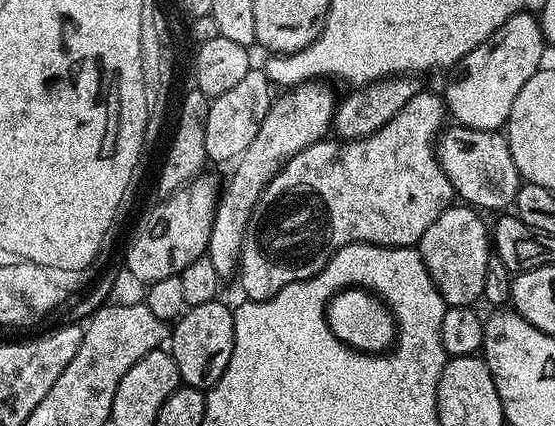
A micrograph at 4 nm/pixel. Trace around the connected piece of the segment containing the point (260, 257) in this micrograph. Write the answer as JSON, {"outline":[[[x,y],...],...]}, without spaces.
{"outline":[[[419,93],[412,99],[408,99],[408,103],[404,103],[404,107],[400,107],[400,111],[396,111],[396,115],[392,119],[388,119],[388,123],[384,123],[384,127],[380,127],[380,131],[376,131],[369,137],[362,140],[347,140],[343,143],[338,139],[323,139],[317,141],[316,144],[308,146],[304,151],[300,151],[294,157],[291,157],[282,170],[266,184],[265,196],[271,197],[272,200],[278,201],[278,233],[274,233],[270,237],[270,246],[261,245],[254,239],[247,239],[242,245],[242,260],[240,262],[240,278],[242,277],[242,289],[246,292],[245,296],[252,301],[266,301],[269,297],[275,297],[277,293],[284,287],[288,287],[294,281],[306,281],[309,277],[315,277],[316,274],[330,262],[330,256],[337,249],[342,249],[345,245],[357,245],[359,243],[369,243],[375,247],[414,247],[417,246],[419,239],[424,235],[424,231],[428,227],[432,227],[432,223],[436,223],[436,219],[445,209],[449,209],[455,200],[456,194],[449,177],[441,169],[441,163],[438,162],[438,154],[436,152],[436,135],[441,134],[444,129],[442,120],[447,120],[448,110],[444,104],[443,98],[438,97],[434,93]]]}

